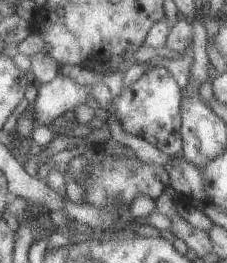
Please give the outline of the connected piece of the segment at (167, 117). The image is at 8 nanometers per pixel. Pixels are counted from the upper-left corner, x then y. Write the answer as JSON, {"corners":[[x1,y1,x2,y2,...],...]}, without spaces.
{"corners":[[158,65,141,79,124,87,121,95,114,99,106,111,119,116,128,133,144,138,166,154,179,156,185,148,182,130,183,95,182,86,174,78,174,74,167,67]]}

